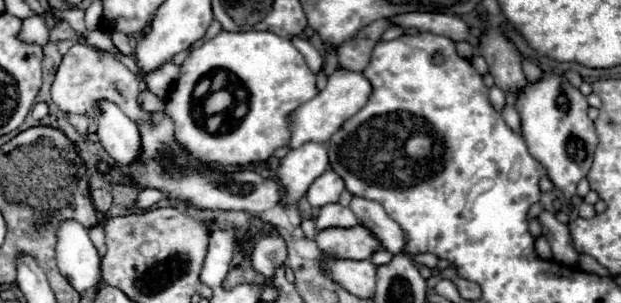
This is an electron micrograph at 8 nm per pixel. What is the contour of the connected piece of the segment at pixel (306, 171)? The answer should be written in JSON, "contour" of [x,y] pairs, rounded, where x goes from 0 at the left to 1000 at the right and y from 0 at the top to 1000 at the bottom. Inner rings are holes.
{"contour":[[[488,472],[478,492],[469,492],[446,558],[446,584],[452,617],[459,617],[459,670],[478,670],[501,604],[523,571],[530,551],[527,485],[520,472]]]}

